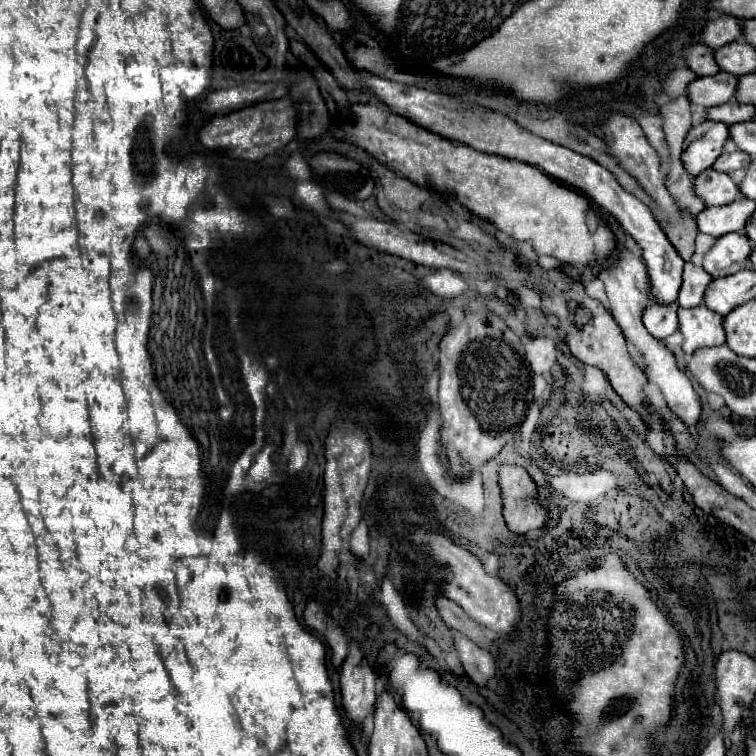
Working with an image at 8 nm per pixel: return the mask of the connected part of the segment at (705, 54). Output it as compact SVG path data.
M691 44L683 50L683 60L687 62L689 70L695 72L695 76L711 76L719 72L719 66L715 66L713 50L703 44Z

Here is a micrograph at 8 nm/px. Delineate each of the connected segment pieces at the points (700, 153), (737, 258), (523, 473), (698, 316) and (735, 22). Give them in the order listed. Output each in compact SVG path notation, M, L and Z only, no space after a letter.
M703 122L685 136L683 142L683 166L689 174L697 176L699 172L713 166L713 162L721 156L723 144L729 138L727 124L723 122Z
M731 232L715 240L715 244L703 256L703 268L713 278L735 274L747 264L751 252L751 242L739 232Z
M501 464L499 486L503 516L513 534L525 536L529 530L541 530L547 524L549 514L541 506L537 498L537 486L523 466Z
M707 306L679 308L679 332L683 334L683 352L689 356L701 346L719 346L725 344L723 334L723 316L715 314Z
M719 16L711 20L701 34L703 42L735 42L741 38L741 20L731 16Z

